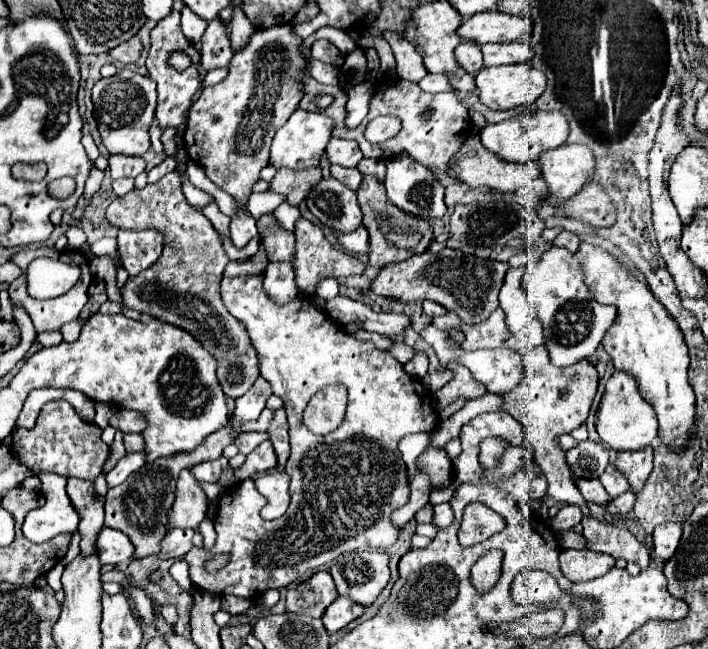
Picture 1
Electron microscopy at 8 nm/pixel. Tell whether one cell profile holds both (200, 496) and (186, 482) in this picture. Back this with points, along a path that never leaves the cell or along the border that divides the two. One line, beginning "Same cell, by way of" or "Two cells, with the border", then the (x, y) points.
Same cell, by way of (195, 488)

